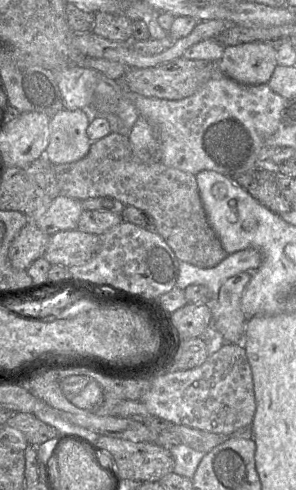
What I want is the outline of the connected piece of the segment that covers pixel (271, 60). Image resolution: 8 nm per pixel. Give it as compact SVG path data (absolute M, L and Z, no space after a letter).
M263 42L225 46L220 71L241 85L267 84L277 63L277 48Z

